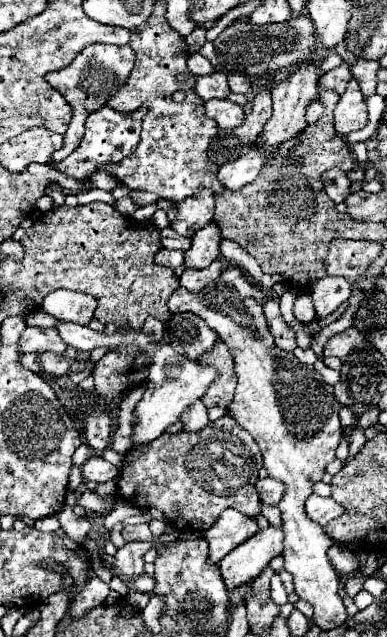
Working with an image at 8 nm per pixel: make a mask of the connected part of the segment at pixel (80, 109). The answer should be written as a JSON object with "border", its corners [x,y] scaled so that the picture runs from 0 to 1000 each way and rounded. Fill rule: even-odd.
{"border":[[[235,69],[235,72],[214,75],[214,78],[189,91],[189,97],[178,100],[178,107],[158,107],[158,110],[127,113],[127,116],[116,119],[116,126],[121,126],[142,141],[152,141],[152,144],[173,154],[173,160],[178,160],[189,173],[178,204],[173,204],[173,210],[163,214],[163,217],[168,217],[163,232],[147,235],[137,245],[152,245],[152,251],[163,251],[168,245],[178,245],[178,242],[204,229],[204,223],[209,223],[209,217],[214,217],[214,207],[220,207],[220,190],[230,177],[251,174],[245,165],[253,165],[253,173],[269,168],[276,155],[302,148],[302,141],[328,129],[339,110],[344,110],[344,100],[349,100],[349,85],[344,85],[344,78],[339,78],[333,72]]]}

